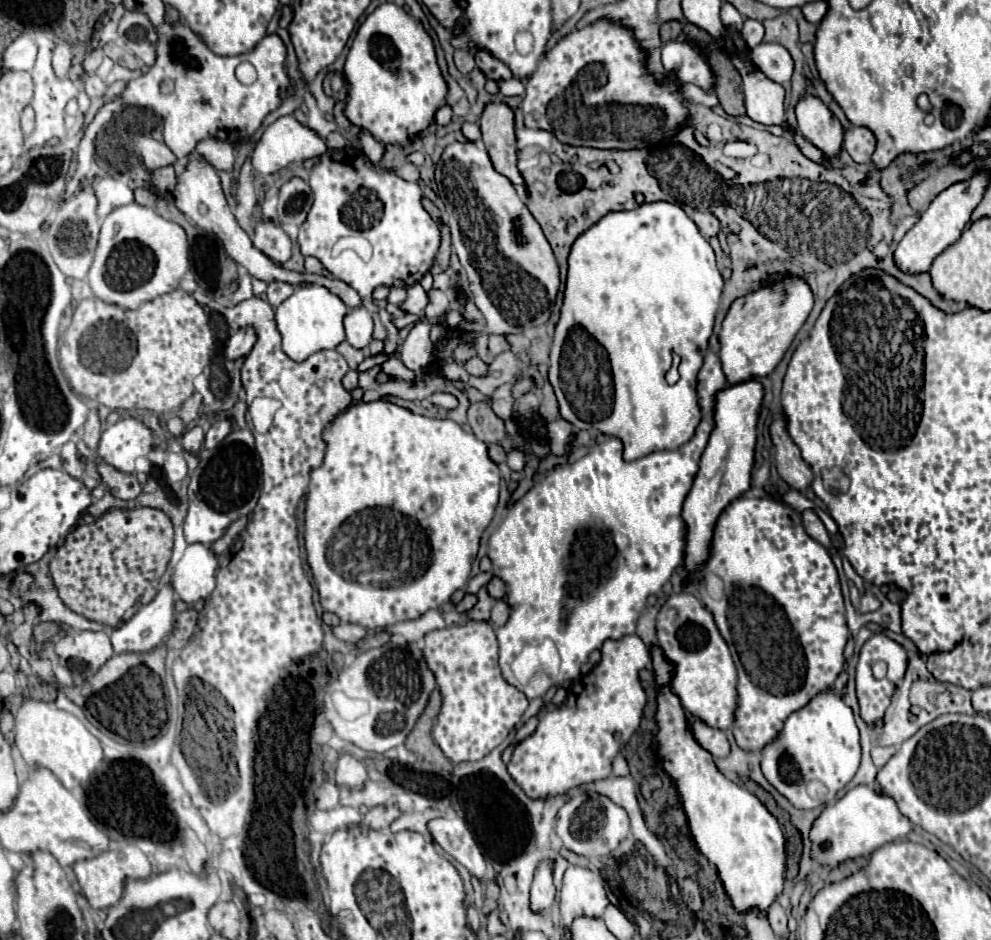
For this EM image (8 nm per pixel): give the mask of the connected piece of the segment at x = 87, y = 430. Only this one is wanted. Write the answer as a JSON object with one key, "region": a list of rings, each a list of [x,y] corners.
{"region":[[[93,407],[89,413],[89,419],[83,427],[83,441],[87,443],[87,447],[91,451],[97,451],[99,445],[99,437],[101,437],[101,425],[99,425],[99,417],[97,417],[97,409]]]}

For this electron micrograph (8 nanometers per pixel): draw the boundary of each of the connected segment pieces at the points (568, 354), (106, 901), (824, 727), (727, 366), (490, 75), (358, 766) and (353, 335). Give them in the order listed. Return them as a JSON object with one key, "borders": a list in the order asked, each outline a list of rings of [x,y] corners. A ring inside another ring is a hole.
{"borders":[[[[657,201],[657,203],[647,203],[647,205],[641,205],[641,207],[637,207],[637,209],[633,209],[633,211],[617,211],[617,213],[609,213],[609,215],[607,215],[607,217],[603,217],[603,219],[601,219],[601,221],[599,221],[599,223],[595,223],[595,225],[593,225],[593,227],[591,227],[591,229],[587,229],[587,233],[583,233],[583,235],[581,235],[581,237],[579,237],[579,239],[577,239],[577,241],[575,241],[575,245],[573,245],[573,249],[571,249],[571,255],[569,255],[569,273],[567,273],[567,285],[565,285],[565,299],[563,299],[563,307],[561,307],[561,319],[559,319],[559,323],[557,323],[557,327],[555,327],[555,337],[553,337],[553,347],[551,347],[551,363],[553,363],[553,367],[557,367],[557,371],[559,371],[559,379],[561,379],[561,389],[563,389],[563,393],[565,393],[565,399],[567,399],[567,401],[569,401],[569,417],[567,417],[567,419],[569,419],[569,423],[571,423],[571,425],[575,425],[575,427],[577,427],[577,429],[591,429],[591,427],[595,427],[595,429],[599,429],[599,431],[601,431],[601,433],[605,433],[605,435],[613,435],[613,437],[617,437],[617,439],[621,439],[621,441],[623,441],[623,459],[625,459],[625,461],[633,461],[633,459],[639,459],[639,457],[645,457],[645,455],[649,455],[649,453],[655,453],[655,451],[667,451],[667,449],[677,449],[677,447],[681,447],[681,445],[683,445],[683,443],[687,443],[687,441],[689,441],[689,439],[691,439],[691,437],[693,437],[693,435],[695,435],[695,429],[697,429],[697,425],[699,425],[699,423],[701,423],[701,407],[699,407],[699,397],[697,397],[697,373],[699,373],[699,369],[701,369],[701,363],[703,363],[703,353],[705,353],[705,351],[707,351],[707,345],[709,345],[709,337],[711,337],[711,333],[713,333],[713,323],[715,323],[715,315],[717,315],[717,309],[719,309],[719,297],[721,297],[721,289],[723,289],[723,279],[721,279],[721,273],[719,273],[719,269],[717,269],[717,265],[715,265],[715,253],[713,253],[713,249],[711,249],[711,245],[709,245],[709,243],[707,243],[707,239],[705,239],[705,237],[703,237],[703,235],[701,235],[701,233],[699,233],[699,229],[697,229],[697,225],[695,225],[695,223],[693,223],[693,221],[691,221],[691,219],[689,219],[689,217],[687,217],[687,215],[685,215],[685,211],[683,211],[683,209],[681,209],[681,207],[679,207],[679,205],[673,205],[673,203],[665,203],[665,201]],[[581,327],[583,327],[583,331],[587,331],[587,333],[589,333],[589,335],[591,335],[591,337],[593,337],[593,339],[595,339],[595,343],[589,343],[589,345],[595,345],[595,347],[591,347],[591,349],[589,349],[589,353],[587,353],[587,357],[591,357],[591,359],[585,359],[585,353],[581,353],[581,341],[579,341],[579,337],[577,337],[577,335],[575,335],[575,337],[571,337],[571,335],[573,335],[573,331],[575,331],[575,329],[581,329]],[[673,351],[675,351],[675,353],[677,353],[677,355],[679,355],[679,357],[681,357],[681,363],[679,363],[679,375],[681,375],[681,377],[679,377],[679,381],[677,381],[677,383],[675,383],[675,385],[669,385],[669,383],[667,383],[667,381],[665,381],[665,373],[667,373],[667,371],[669,371],[669,367],[671,367],[671,353],[673,353]]],[[[123,847],[123,849],[113,849],[113,851],[105,851],[93,859],[83,859],[77,861],[73,865],[73,873],[81,885],[81,891],[85,895],[85,899],[89,901],[89,905],[93,909],[107,909],[111,905],[115,905],[115,901],[119,901],[119,897],[123,895],[123,881],[125,877],[151,877],[153,869],[151,863],[147,859],[147,855],[137,849],[137,847]]],[[[827,689],[815,695],[809,705],[791,713],[785,721],[779,737],[763,751],[761,769],[767,781],[797,809],[815,809],[821,803],[807,795],[807,783],[813,779],[823,781],[829,787],[829,801],[853,779],[859,767],[861,747],[859,729],[853,719],[853,711],[843,703],[835,689]]],[[[787,275],[781,281],[761,285],[757,291],[751,291],[733,301],[719,335],[719,357],[731,385],[751,377],[761,379],[777,367],[793,337],[811,313],[811,295],[811,287],[803,277]]],[[[475,49],[475,63],[485,73],[487,79],[503,81],[503,79],[511,79],[513,77],[511,69],[503,61],[493,57],[489,51],[485,51],[485,49]]],[[[343,755],[343,757],[339,757],[339,763],[337,763],[337,779],[335,781],[343,789],[359,791],[359,789],[363,789],[365,781],[367,781],[367,769],[359,759]]],[[[357,305],[351,307],[343,319],[343,327],[345,327],[345,337],[347,341],[357,347],[363,349],[371,343],[371,333],[373,333],[373,319],[371,313],[365,305]]]]}

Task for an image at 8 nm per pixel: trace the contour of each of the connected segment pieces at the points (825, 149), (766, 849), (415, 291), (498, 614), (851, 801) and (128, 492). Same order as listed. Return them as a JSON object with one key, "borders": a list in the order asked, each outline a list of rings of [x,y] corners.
{"borders":[[[[807,93],[797,103],[795,113],[801,135],[813,143],[825,159],[839,155],[843,145],[843,127],[819,97]]],[[[653,645],[649,649],[651,657],[653,657],[653,671],[655,671],[655,679],[659,685],[657,691],[657,759],[663,767],[663,771],[673,779],[681,803],[683,803],[683,811],[687,815],[689,821],[689,829],[691,835],[699,847],[699,851],[717,867],[719,877],[725,885],[725,891],[731,899],[731,905],[743,913],[747,909],[759,909],[763,915],[767,911],[767,907],[775,901],[775,897],[783,891],[785,885],[785,837],[783,837],[783,829],[779,825],[779,821],[765,809],[765,805],[747,789],[739,787],[737,783],[729,781],[713,763],[713,757],[709,751],[705,751],[693,737],[689,721],[685,717],[685,709],[679,703],[679,697],[671,691],[671,677],[673,677],[673,663],[665,657],[665,653],[661,651],[661,647]]],[[[415,283],[411,287],[407,287],[407,299],[401,303],[401,309],[405,313],[415,313],[415,315],[421,315],[423,309],[425,309],[425,303],[427,303],[427,295],[425,295],[425,289]]],[[[501,599],[501,601],[497,601],[495,607],[491,609],[491,623],[493,623],[495,627],[501,627],[501,625],[507,623],[507,619],[509,619],[509,605]]],[[[859,785],[835,803],[825,805],[821,815],[813,821],[809,831],[811,859],[821,867],[837,867],[847,859],[869,855],[885,843],[903,839],[909,831],[911,821],[899,813],[899,807],[891,797],[877,795],[869,785]]],[[[95,457],[95,463],[97,463],[97,471],[101,475],[101,481],[111,489],[111,493],[117,499],[135,499],[141,493],[141,485],[135,475],[123,473],[123,471],[107,465],[99,457]]]]}

